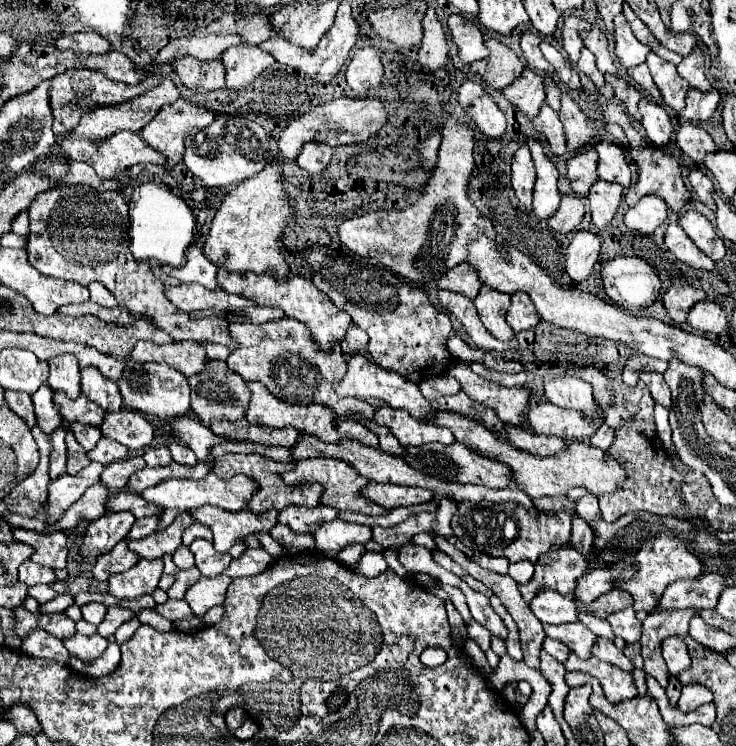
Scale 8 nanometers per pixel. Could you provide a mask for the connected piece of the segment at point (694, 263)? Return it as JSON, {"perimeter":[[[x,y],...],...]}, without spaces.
{"perimeter":[[[668,224],[668,230],[664,234],[666,238],[666,246],[668,250],[684,264],[692,266],[692,268],[702,268],[702,270],[716,270],[716,262],[710,260],[704,252],[698,252],[698,248],[694,248],[694,244],[690,244],[690,238],[682,232],[682,228],[678,224]]]}

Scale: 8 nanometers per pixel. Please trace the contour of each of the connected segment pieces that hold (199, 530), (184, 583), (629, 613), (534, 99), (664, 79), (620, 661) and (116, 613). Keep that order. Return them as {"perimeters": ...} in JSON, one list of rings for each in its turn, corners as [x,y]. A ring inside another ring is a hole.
{"perimeters":[[[[192,524],[192,526],[184,532],[184,544],[188,546],[190,540],[196,540],[196,538],[212,540],[212,532],[210,532],[210,528],[206,528],[206,526],[202,526],[202,524]]],[[[198,568],[180,570],[174,578],[176,578],[176,580],[174,580],[172,588],[168,590],[168,596],[180,600],[180,598],[184,598],[184,592],[186,592],[186,590],[188,590],[188,588],[190,588],[198,578],[200,578],[200,572],[198,572]]],[[[624,608],[620,612],[614,612],[608,616],[608,622],[612,626],[614,636],[620,636],[626,642],[638,642],[642,634],[642,624],[636,620],[632,608]]],[[[526,68],[520,78],[514,80],[514,84],[510,84],[508,88],[504,88],[506,98],[516,104],[526,116],[534,118],[538,116],[538,108],[544,104],[546,100],[546,92],[544,92],[544,78],[540,74],[536,74],[534,70]]],[[[654,52],[648,54],[646,64],[648,64],[650,72],[652,72],[654,84],[660,88],[660,92],[664,96],[664,102],[668,106],[672,106],[674,110],[682,110],[684,100],[686,100],[686,92],[688,92],[690,86],[686,84],[686,80],[682,80],[682,76],[678,76],[676,66],[662,60]]],[[[600,636],[600,638],[594,642],[594,646],[592,646],[592,656],[596,656],[598,660],[604,660],[604,662],[610,662],[610,664],[622,668],[622,670],[628,670],[628,672],[634,670],[632,662],[630,662],[630,660],[622,654],[622,650],[618,650],[618,648],[614,646],[614,642],[608,640],[608,638],[602,638],[602,636]]],[[[110,606],[108,608],[108,614],[106,614],[106,618],[102,620],[102,624],[98,626],[98,634],[102,636],[102,638],[108,638],[108,636],[112,636],[114,632],[116,632],[116,628],[120,626],[120,624],[124,624],[124,622],[128,622],[130,618],[134,618],[136,614],[134,612],[130,612],[130,610],[126,610],[126,608],[120,608],[120,606]]]]}

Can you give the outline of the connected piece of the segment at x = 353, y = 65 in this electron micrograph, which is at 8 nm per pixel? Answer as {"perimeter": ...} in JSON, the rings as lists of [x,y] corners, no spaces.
{"perimeter":[[[366,46],[366,48],[360,48],[352,56],[346,68],[346,82],[358,96],[362,96],[368,90],[380,86],[382,74],[384,74],[384,68],[382,68],[376,48]]]}

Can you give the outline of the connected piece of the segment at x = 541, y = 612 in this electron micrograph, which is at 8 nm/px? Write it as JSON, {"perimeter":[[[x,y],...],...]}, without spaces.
{"perimeter":[[[540,588],[530,602],[530,608],[542,624],[566,624],[578,620],[578,610],[572,598],[550,588]]]}

